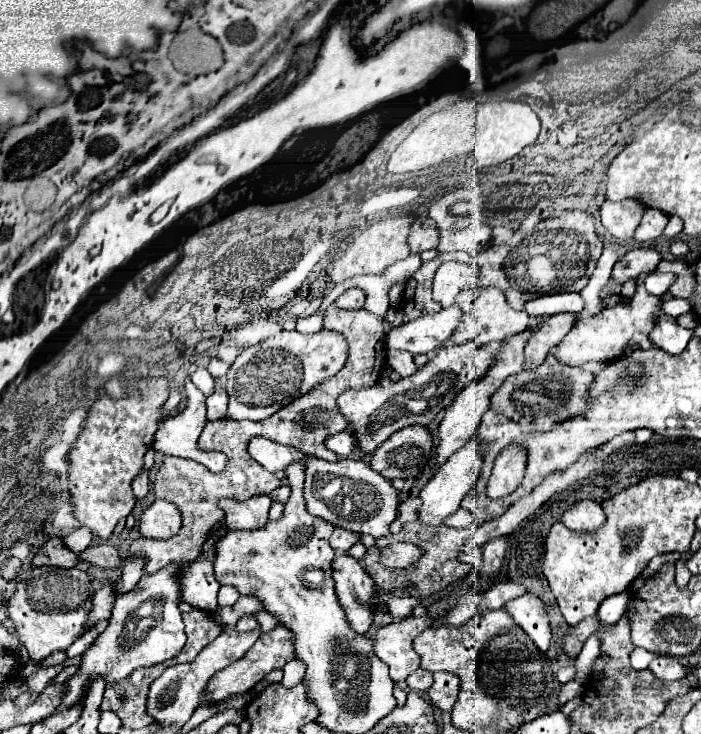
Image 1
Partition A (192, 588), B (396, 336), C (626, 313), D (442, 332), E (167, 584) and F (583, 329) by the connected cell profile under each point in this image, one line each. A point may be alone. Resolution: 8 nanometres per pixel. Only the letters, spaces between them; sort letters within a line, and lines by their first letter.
A
B D
C F
E

